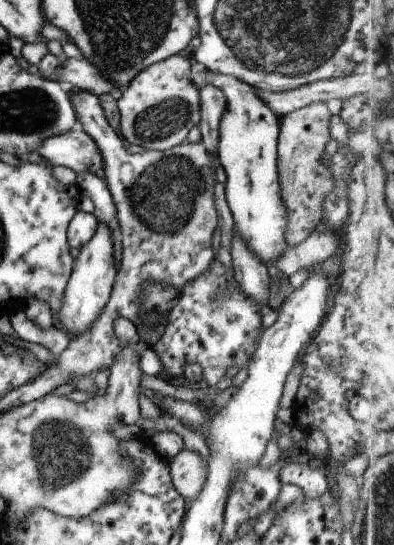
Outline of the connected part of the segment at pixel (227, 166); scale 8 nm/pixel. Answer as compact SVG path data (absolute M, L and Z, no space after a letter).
M196 71L190 72L190 81L196 88L210 85L225 95L226 109L219 121L217 142L217 161L224 184L224 197L232 216L234 233L260 263L268 266L280 257L284 249L289 248L284 239L286 209L280 199L276 171L276 145L281 118L260 101L254 87L238 81L232 75Z

